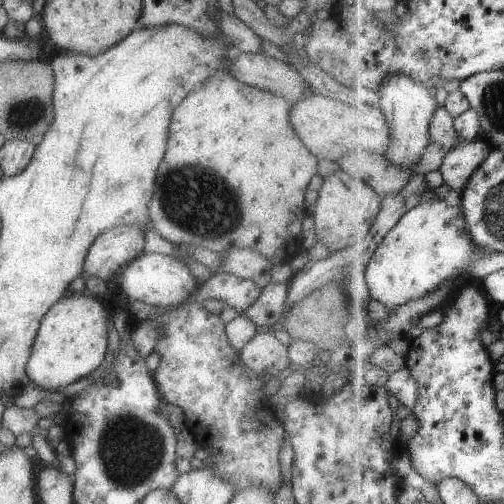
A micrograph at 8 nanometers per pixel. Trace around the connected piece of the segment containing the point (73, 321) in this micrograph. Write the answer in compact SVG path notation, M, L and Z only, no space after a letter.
M68 292L57 300L39 323L25 365L25 374L29 380L37 388L53 392L97 369L105 356L110 311L109 304L101 304L91 296Z

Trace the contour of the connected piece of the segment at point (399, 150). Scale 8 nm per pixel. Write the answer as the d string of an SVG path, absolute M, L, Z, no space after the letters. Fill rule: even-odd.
M391 75L379 91L380 108L385 113L387 124L391 131L390 149L385 156L395 166L411 169L421 160L429 143L432 142L430 124L434 112L440 107L433 98L431 90L424 84L416 83L409 75Z

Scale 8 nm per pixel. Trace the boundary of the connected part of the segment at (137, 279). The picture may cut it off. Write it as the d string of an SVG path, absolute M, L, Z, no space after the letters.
M142 253L125 264L118 275L120 292L123 292L130 302L137 300L151 306L176 307L198 289L197 282L193 278L193 266L173 255Z

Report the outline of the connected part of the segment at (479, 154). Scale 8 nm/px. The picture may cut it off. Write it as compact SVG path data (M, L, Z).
M483 137L461 141L455 145L447 152L439 170L445 185L461 194L473 173L485 162L493 148L493 144Z

